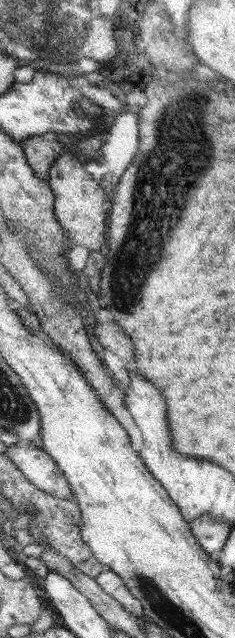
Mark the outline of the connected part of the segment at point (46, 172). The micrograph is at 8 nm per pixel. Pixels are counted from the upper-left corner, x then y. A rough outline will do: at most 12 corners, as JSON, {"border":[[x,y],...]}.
{"border":[[35,135],[22,142],[41,180],[63,155],[63,143]]}

